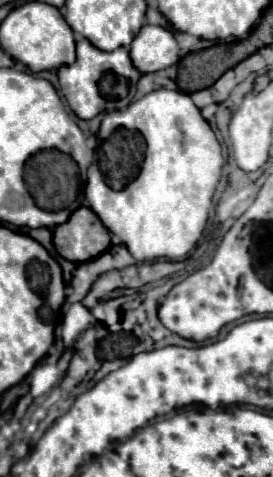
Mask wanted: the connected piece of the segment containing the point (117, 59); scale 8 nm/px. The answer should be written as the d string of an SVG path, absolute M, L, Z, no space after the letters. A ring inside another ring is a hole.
M85 38L77 42L77 60L75 60L75 64L71 64L69 68L59 68L59 70L57 70L59 84L61 84L61 94L67 98L71 110L73 110L79 118L89 120L89 118L95 118L95 116L97 116L99 112L103 112L103 110L107 110L107 112L117 110L115 104L111 106L111 102L105 100L105 96L101 96L101 90L99 90L99 84L97 84L105 72L115 72L115 74L117 74L113 82L109 82L107 86L103 86L103 94L105 94L107 98L111 98L111 100L125 98L127 92L129 92L127 80L135 84L135 82L141 78L141 74L137 72L137 68L133 66L133 62L131 62L131 58L129 58L127 48L117 48L117 50L113 50L113 52L103 52L103 50L95 48L95 46L93 46L89 40L85 40Z

